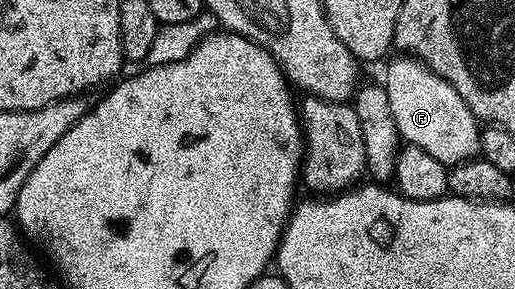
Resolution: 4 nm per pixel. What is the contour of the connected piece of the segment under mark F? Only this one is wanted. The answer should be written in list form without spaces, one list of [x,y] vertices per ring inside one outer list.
[[[396,57],[388,67],[388,72],[382,78],[382,85],[386,89],[386,97],[390,97],[390,113],[394,113],[394,121],[398,125],[398,133],[405,144],[422,149],[430,153],[440,163],[455,165],[464,163],[468,159],[475,159],[480,155],[481,124],[466,101],[458,97],[458,89],[450,85],[442,77],[438,77],[430,68],[412,57]]]

